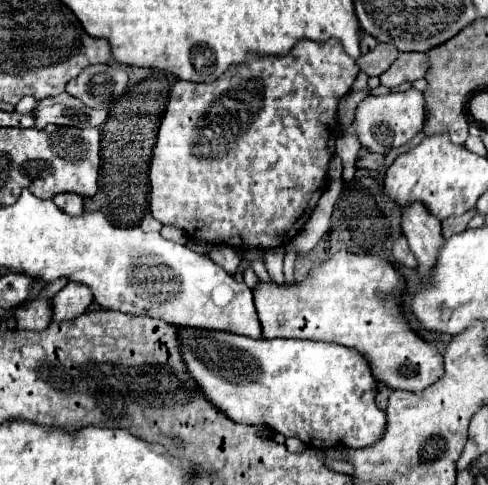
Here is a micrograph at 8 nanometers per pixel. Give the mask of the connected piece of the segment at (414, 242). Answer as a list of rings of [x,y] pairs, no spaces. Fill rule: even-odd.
[[[410,203],[402,207],[402,233],[420,263],[420,277],[428,275],[428,267],[436,261],[436,249],[444,243],[440,235],[440,219],[434,217],[422,203]]]

